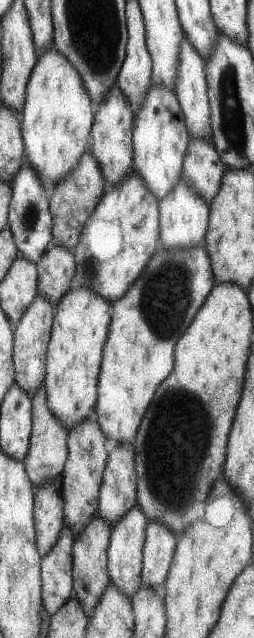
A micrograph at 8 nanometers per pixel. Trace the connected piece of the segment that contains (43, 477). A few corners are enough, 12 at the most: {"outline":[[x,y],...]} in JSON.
{"outline":[[44,385],[31,396],[23,460],[34,487],[59,482],[66,428],[48,410]]}

